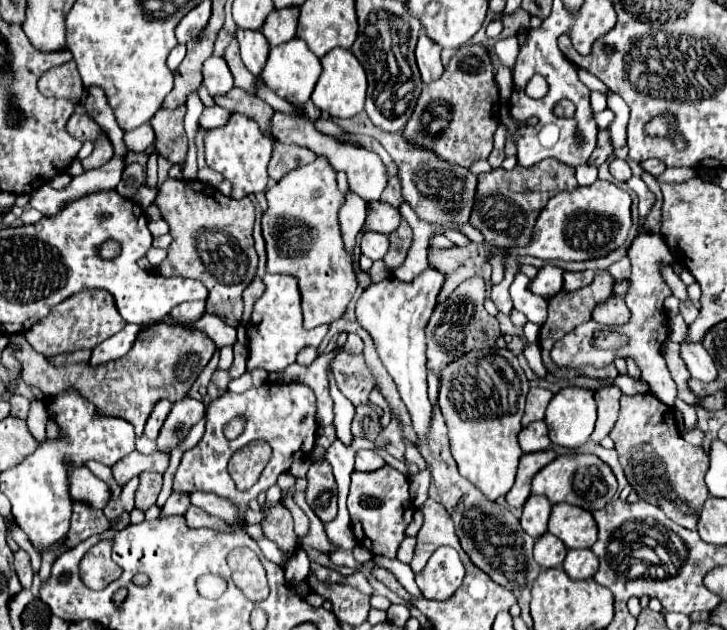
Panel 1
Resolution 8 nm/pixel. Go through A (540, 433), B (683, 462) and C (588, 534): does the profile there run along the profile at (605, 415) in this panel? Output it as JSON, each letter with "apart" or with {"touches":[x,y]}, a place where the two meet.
{"A":"apart","B":{"touches":[617,415]},"C":"apart"}

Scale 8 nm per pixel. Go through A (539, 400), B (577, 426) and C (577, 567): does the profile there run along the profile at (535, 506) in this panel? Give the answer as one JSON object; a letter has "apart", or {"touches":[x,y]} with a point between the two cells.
{"A":"apart","B":"apart","C":"apart"}

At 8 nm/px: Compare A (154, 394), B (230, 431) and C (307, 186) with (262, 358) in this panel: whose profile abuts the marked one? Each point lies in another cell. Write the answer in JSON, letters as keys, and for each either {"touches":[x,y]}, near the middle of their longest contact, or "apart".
{"A":"apart","B":"apart","C":{"touches":[300,299]}}

